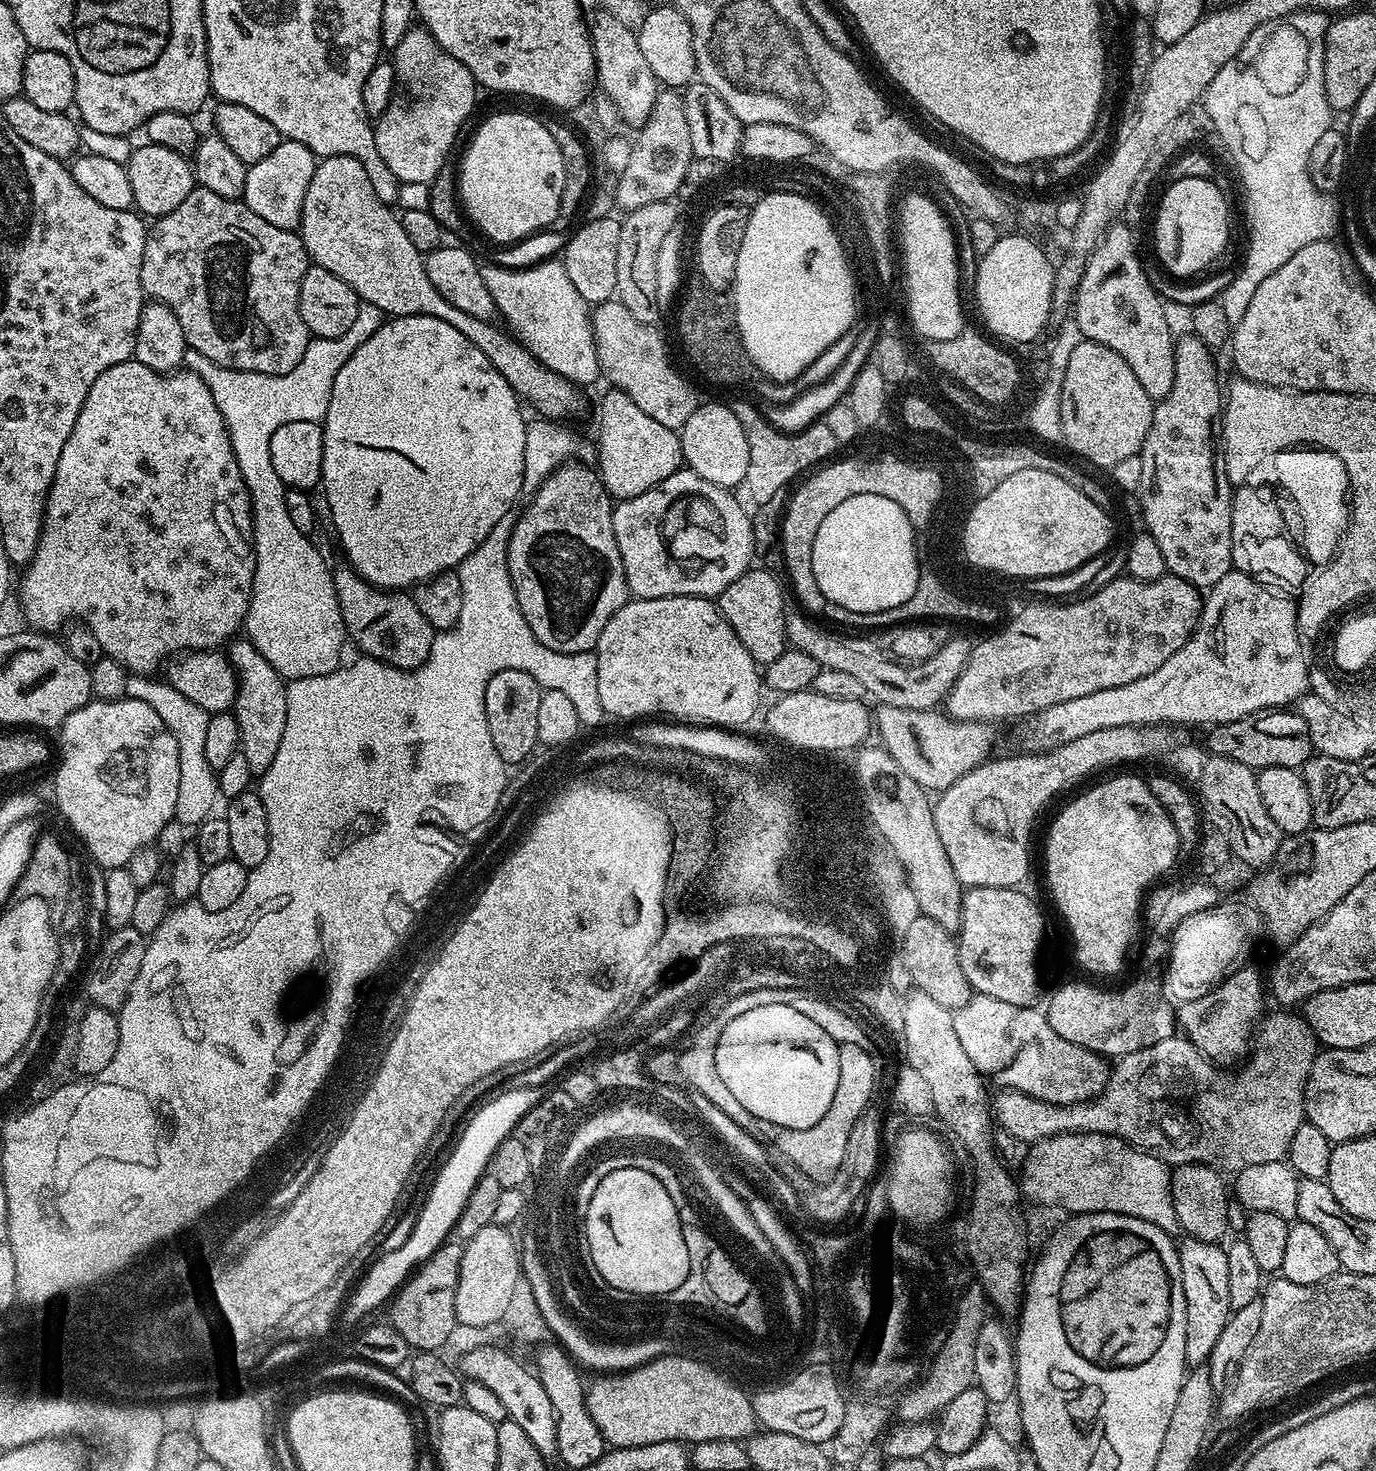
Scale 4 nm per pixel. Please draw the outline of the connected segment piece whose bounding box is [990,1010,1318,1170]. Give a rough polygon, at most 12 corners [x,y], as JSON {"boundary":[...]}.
{"boundary":[[1269,1011],[1243,1067],[1183,1035],[1119,1057],[1087,1104],[1012,1088],[1029,1146],[1116,1135],[1168,1166],[1284,1160],[1318,1041]]}

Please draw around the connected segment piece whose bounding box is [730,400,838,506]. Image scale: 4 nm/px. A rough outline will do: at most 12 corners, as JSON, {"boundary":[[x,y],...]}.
{"boundary":[[748,400],[730,407],[750,446],[753,505],[837,455],[827,415],[789,434]]}

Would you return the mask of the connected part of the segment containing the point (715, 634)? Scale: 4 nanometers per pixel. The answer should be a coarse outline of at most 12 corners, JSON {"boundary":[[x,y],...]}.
{"boundary":[[707,596],[629,599],[594,651],[625,722],[736,730],[761,669]]}

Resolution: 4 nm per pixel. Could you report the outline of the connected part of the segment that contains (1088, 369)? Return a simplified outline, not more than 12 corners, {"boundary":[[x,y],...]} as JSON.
{"boundary":[[1083,339],[1061,430],[1110,470],[1139,453],[1154,402],[1110,346]]}

